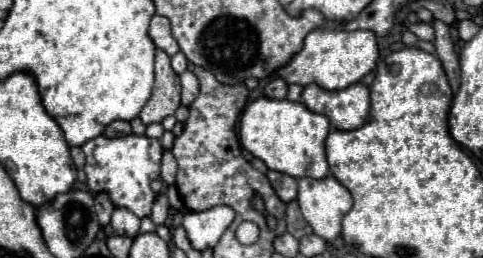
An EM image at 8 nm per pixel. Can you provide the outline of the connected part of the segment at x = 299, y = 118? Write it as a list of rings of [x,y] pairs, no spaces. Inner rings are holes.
[[[258,98],[244,108],[240,118],[240,142],[256,158],[260,158],[270,170],[288,174],[292,178],[326,178],[330,166],[326,162],[324,140],[330,132],[326,116],[310,112],[302,102]]]

